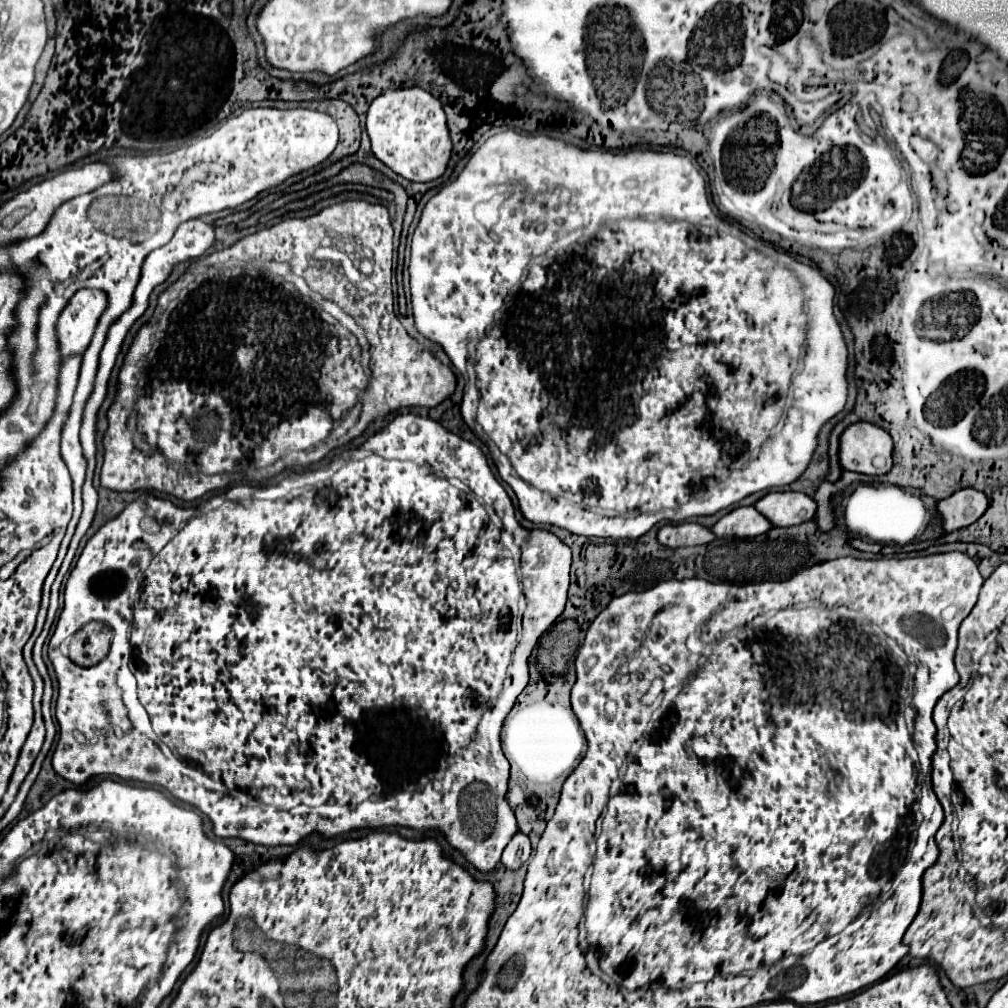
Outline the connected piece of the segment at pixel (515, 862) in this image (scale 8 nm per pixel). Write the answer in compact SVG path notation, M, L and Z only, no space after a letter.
M521 831L515 833L513 841L505 847L505 853L501 857L501 863L507 867L507 869L519 869L531 855L531 843L529 843L529 837L523 835Z

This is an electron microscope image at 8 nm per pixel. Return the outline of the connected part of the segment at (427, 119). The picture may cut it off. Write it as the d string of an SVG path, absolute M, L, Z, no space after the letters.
M421 87L383 91L369 106L366 130L372 153L405 179L433 181L443 175L451 155L451 141L445 123L445 111L439 99L429 91Z

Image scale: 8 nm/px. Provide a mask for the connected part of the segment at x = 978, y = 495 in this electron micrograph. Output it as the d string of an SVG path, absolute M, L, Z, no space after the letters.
M961 489L947 499L937 501L937 513L943 521L943 531L955 531L975 523L987 509L987 497L977 489Z

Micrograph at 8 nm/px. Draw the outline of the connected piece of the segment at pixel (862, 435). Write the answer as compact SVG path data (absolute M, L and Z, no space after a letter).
M869 421L851 423L839 437L839 465L845 471L867 475L887 473L893 465L891 451L891 435Z

